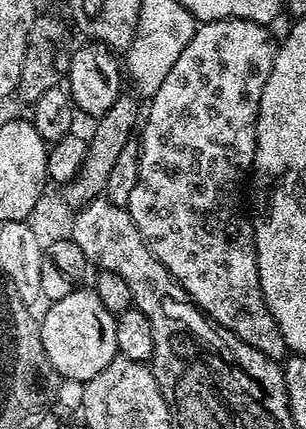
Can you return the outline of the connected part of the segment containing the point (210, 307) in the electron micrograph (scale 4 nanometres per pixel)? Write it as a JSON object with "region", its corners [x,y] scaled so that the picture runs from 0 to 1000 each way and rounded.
{"region":[[[716,42],[706,51],[660,51],[614,93],[614,112],[588,121],[588,140],[562,149],[562,168],[536,177],[536,196],[487,231],[490,268],[474,268],[471,291],[461,296],[458,319],[458,410],[444,441],[431,445],[425,478],[418,483],[444,531],[458,531],[458,550],[484,569],[484,578],[549,625],[549,634],[582,655],[585,669],[601,678],[605,692],[631,704],[690,753],[709,755],[729,772],[755,769],[771,786],[820,816],[843,816],[869,834],[922,839],[938,832],[941,809],[876,709],[856,688],[850,653],[843,650],[843,599],[837,597],[837,569],[830,566],[830,522],[820,501],[804,501],[791,483],[791,443],[778,431],[791,413],[807,413],[810,399],[830,385],[830,357],[837,354],[837,294],[843,289],[843,245],[850,224],[863,214],[863,196],[889,168],[889,149],[902,124],[902,89],[879,79],[873,63],[853,51],[820,51],[814,42]]]}

